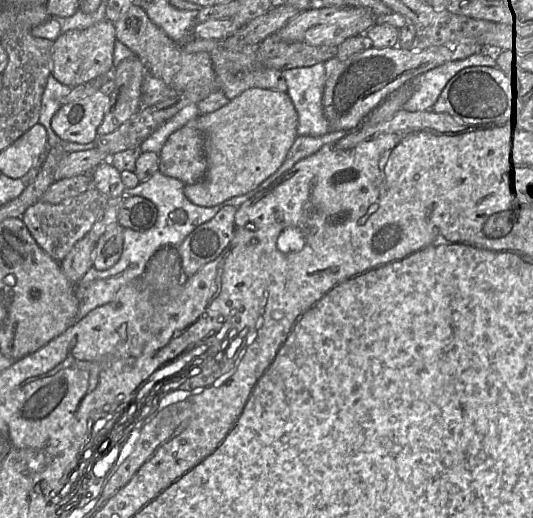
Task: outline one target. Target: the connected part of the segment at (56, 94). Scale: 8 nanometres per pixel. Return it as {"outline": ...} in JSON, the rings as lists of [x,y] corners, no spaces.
{"outline":[[[52,75],[47,79],[47,84],[42,97],[42,104],[40,110],[39,121],[47,131],[48,147],[61,144],[63,146],[64,141],[59,138],[58,135],[52,130],[50,122],[53,115],[62,106],[60,99],[66,97],[72,88],[70,86],[60,83]]]}

